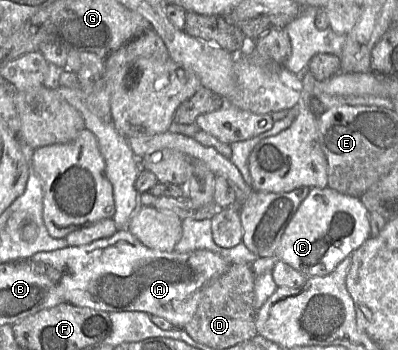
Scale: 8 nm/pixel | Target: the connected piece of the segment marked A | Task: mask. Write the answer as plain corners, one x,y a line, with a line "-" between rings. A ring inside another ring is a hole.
127,228
88,245
38,252
23,262
28,262
34,271
47,275
56,284
58,294
66,303
107,313
141,311
166,319
176,329
183,329
191,321
206,285
223,275
230,267
228,261
208,250
177,253
148,248

